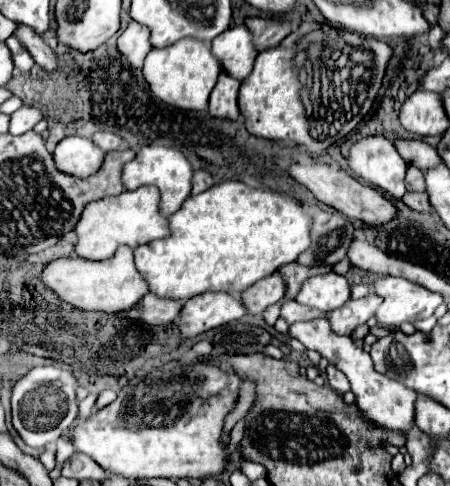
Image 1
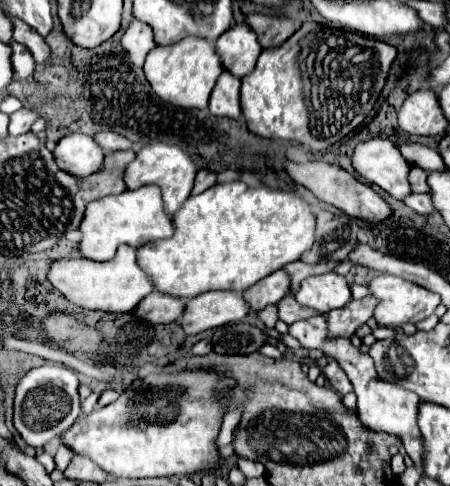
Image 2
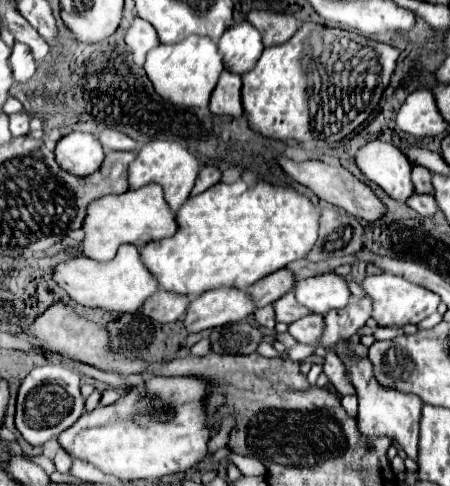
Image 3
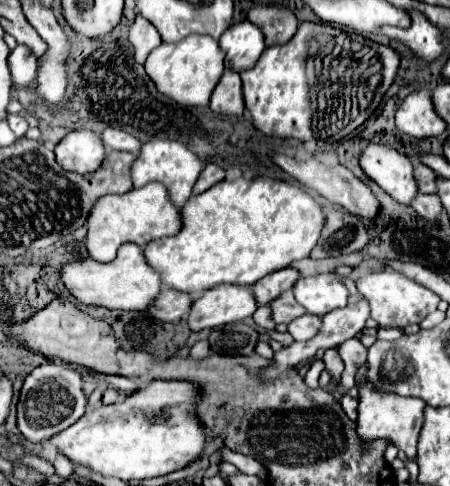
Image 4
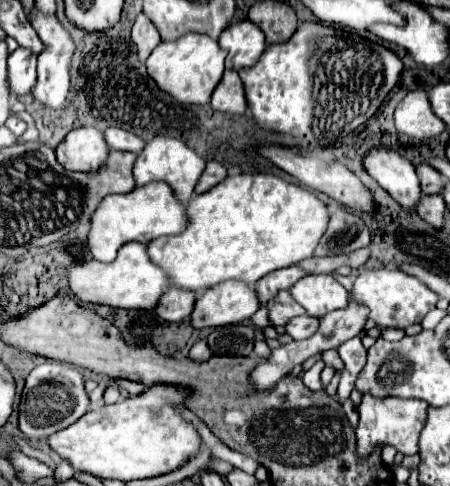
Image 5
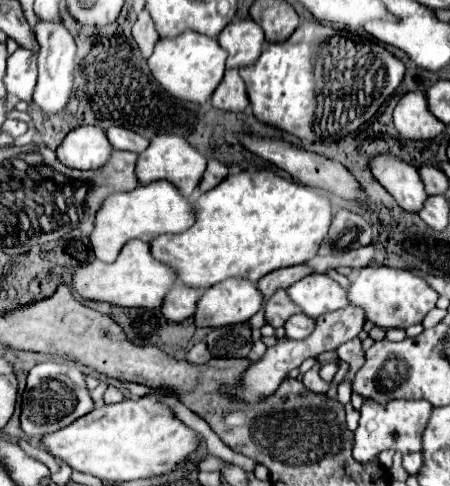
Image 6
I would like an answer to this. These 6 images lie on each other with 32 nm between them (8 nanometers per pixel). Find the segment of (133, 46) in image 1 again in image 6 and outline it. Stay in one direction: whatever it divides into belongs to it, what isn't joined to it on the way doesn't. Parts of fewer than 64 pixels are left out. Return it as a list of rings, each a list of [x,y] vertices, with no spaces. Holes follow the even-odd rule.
[[[142,10],[138,14],[136,24],[132,26],[132,38],[136,40],[136,44],[138,44],[138,48],[140,48],[140,52],[142,52],[144,58],[148,58],[152,54],[152,50],[156,46],[156,40],[160,40],[160,36],[158,36],[158,32],[154,28],[154,22],[148,16],[146,10]]]

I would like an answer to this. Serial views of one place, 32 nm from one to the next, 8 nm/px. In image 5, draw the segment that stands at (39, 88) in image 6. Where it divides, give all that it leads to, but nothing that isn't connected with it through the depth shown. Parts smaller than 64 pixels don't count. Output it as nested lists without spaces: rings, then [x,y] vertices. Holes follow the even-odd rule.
[[[32,6],[32,10],[30,10],[30,22],[46,46],[44,52],[38,56],[38,82],[32,90],[32,94],[46,108],[58,110],[66,104],[66,96],[70,90],[70,62],[72,62],[74,42],[68,36],[68,32],[60,26],[56,16],[44,16],[44,12],[36,12],[36,6]]]

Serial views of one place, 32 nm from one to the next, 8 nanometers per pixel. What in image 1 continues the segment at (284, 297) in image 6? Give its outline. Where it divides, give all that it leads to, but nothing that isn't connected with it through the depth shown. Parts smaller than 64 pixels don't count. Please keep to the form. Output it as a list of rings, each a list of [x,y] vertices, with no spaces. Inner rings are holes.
[[[290,300],[290,302],[286,302],[286,304],[282,306],[282,318],[286,318],[288,324],[308,322],[308,320],[320,318],[320,312],[316,312],[314,308],[308,308],[308,306],[302,306],[302,304]]]

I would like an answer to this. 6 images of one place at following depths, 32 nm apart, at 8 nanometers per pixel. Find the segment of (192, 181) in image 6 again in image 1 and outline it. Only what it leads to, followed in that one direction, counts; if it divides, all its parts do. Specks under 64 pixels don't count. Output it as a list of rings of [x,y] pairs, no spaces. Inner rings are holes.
[[[144,146],[136,152],[136,158],[124,164],[122,168],[122,184],[124,190],[136,190],[140,186],[156,186],[160,190],[160,214],[170,216],[174,214],[182,202],[190,196],[190,184],[192,180],[192,166],[184,158],[184,154],[176,148],[164,148],[164,146]]]

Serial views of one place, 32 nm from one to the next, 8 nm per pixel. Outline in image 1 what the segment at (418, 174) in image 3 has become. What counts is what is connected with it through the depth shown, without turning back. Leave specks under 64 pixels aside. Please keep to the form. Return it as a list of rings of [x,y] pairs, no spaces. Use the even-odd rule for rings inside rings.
[[[408,166],[408,172],[406,172],[406,182],[408,182],[408,190],[412,192],[424,192],[426,186],[424,186],[424,176],[418,168],[414,166]]]

